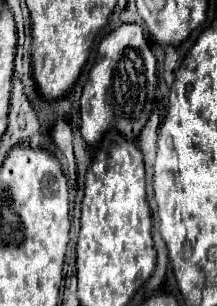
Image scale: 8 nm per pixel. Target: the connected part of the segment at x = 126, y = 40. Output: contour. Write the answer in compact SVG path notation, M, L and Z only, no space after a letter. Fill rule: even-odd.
M121 24L107 34L95 56L95 64L81 94L81 136L87 144L95 144L109 128L119 130L127 138L137 138L145 126L157 88L157 60L151 44L139 24Z

